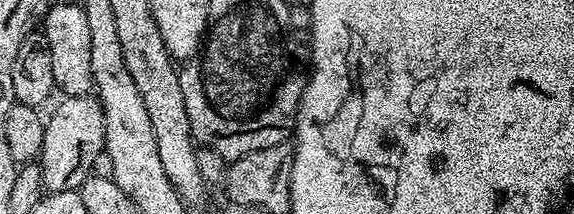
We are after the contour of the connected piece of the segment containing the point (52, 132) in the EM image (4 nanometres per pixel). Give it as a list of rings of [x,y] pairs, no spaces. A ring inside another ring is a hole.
[[[85,94],[60,100],[55,112],[46,116],[45,141],[37,160],[44,188],[48,192],[78,189],[94,172],[97,157],[104,154],[107,145],[103,106],[99,104],[98,98]]]

